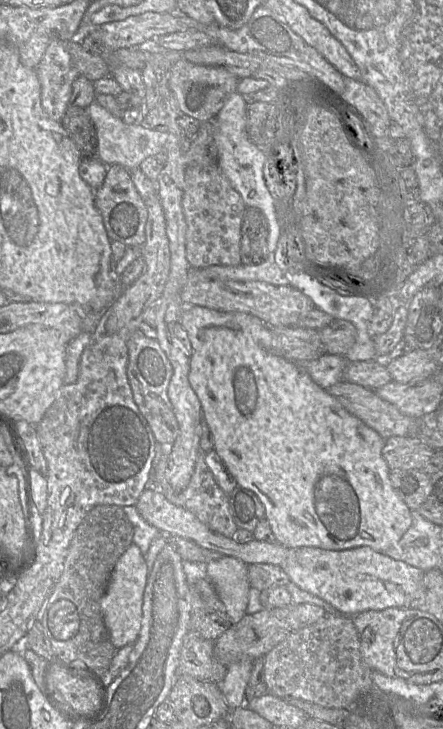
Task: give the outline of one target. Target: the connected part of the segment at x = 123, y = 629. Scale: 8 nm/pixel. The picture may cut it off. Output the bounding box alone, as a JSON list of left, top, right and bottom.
[100,543,148,649]

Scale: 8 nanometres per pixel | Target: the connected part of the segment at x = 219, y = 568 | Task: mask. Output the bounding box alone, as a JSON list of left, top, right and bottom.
[207,556,249,624]

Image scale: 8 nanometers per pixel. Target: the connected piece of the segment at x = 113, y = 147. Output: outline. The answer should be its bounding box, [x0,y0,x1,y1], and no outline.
[88,99,167,170]

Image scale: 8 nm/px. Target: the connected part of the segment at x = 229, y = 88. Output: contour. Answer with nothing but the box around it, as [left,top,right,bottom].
[169,58,239,123]

